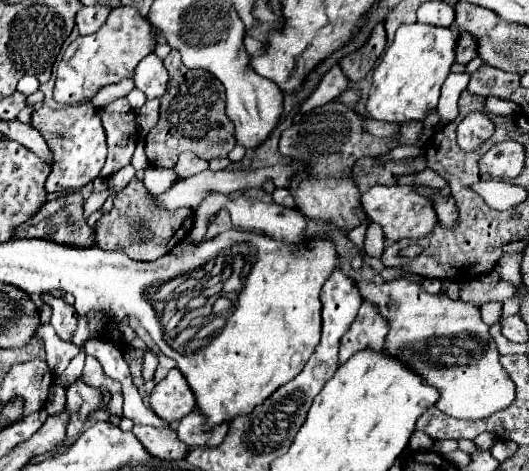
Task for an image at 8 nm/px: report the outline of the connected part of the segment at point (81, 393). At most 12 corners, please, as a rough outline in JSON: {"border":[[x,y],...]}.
{"border":[[80,379],[68,385],[68,437],[80,435],[102,405],[102,391]]}

